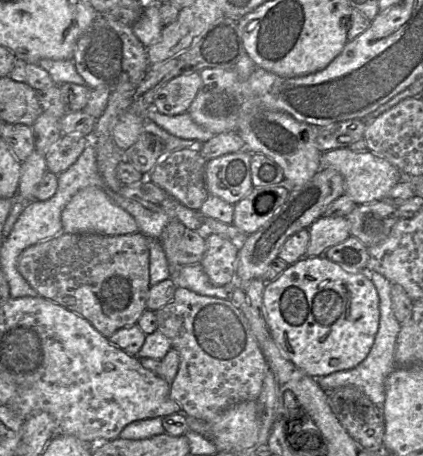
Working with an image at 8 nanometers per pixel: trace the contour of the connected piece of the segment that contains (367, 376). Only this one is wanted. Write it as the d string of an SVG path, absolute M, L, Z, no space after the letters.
M373 271L368 273L370 274L370 279L373 282L379 296L380 310L379 328L378 332L376 333L373 346L365 360L361 362L357 367L315 379L317 379L318 384L326 393L339 387L356 387L357 389L362 391L374 405L383 408L385 402L385 381L389 374L396 367L394 362L394 353L396 340L401 328L401 324L397 321L392 310L392 283L378 272Z

